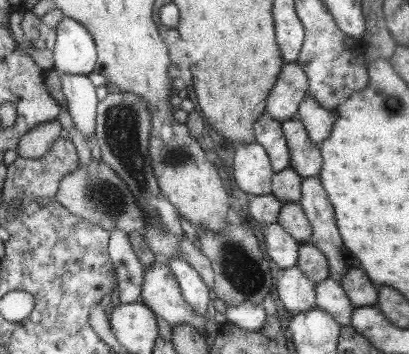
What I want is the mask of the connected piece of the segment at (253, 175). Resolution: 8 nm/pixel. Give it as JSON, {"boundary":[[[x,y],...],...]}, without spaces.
{"boundary":[[[259,143],[243,144],[237,148],[233,169],[237,187],[251,197],[273,192],[273,177],[276,172],[267,149]]]}

